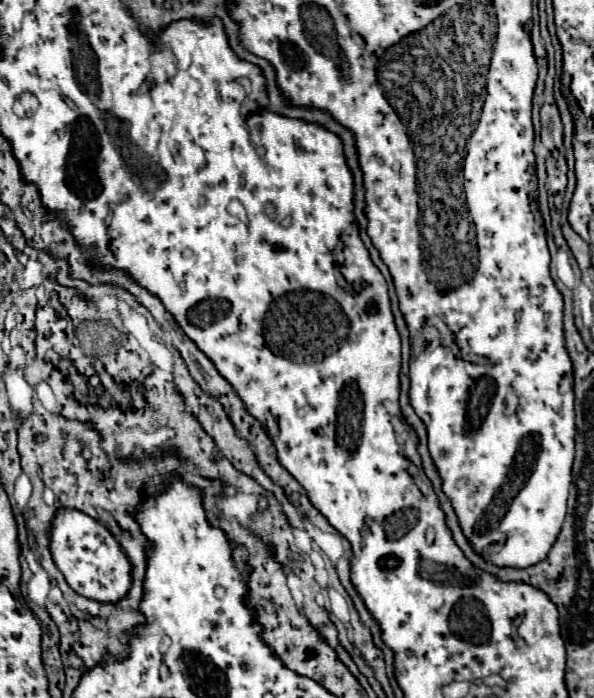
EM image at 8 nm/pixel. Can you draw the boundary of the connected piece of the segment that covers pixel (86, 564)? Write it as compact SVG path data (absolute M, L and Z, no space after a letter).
M60 510L52 522L50 550L56 566L64 574L66 582L84 598L116 604L128 596L132 588L132 562L120 550L120 542L108 532L108 528L94 518L78 510Z

